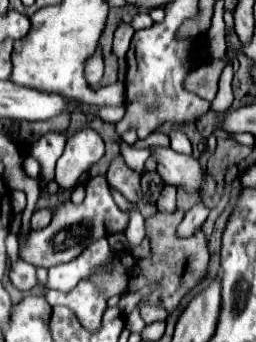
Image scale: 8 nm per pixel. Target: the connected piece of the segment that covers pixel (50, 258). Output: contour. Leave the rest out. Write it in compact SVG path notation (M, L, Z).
M96 175L92 179L88 179L86 183L86 199L82 205L72 205L66 203L64 207L60 207L54 217L52 223L40 231L32 231L26 245L20 247L20 257L32 265L42 265L42 267L52 267L52 265L60 265L60 263L68 263L70 259L76 259L76 255L80 255L86 247L90 247L92 243L96 243L96 239L102 237L110 237L116 233L124 233L130 221L130 213L122 211L108 187L106 175Z

